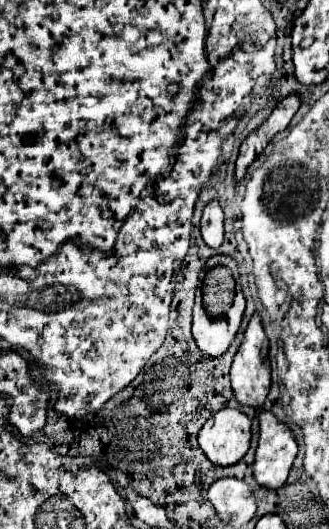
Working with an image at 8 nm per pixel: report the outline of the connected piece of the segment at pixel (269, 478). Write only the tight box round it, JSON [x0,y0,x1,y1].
[253,411,297,491]

